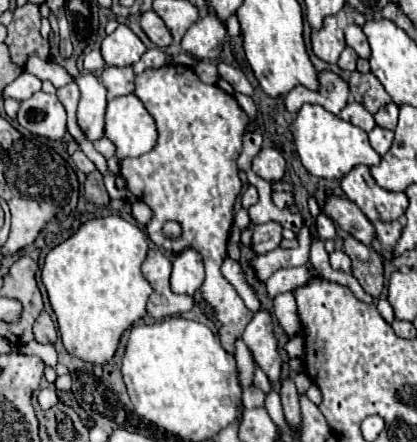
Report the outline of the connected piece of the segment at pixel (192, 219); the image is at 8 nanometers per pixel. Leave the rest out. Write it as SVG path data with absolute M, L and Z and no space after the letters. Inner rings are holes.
M164 65L160 69L146 69L144 73L136 75L136 91L134 95L144 103L148 113L154 117L158 125L158 143L156 147L136 159L124 159L120 161L120 175L126 179L128 191L144 201L152 209L152 219L146 225L148 237L168 253L182 253L186 249L196 249L204 257L206 265L206 279L200 287L202 297L206 303L214 309L214 317L220 323L218 329L218 339L222 347L234 355L236 339L242 337L246 325L252 321L254 313L244 305L236 289L224 279L220 267L222 261L228 257L226 255L226 245L228 245L228 233L230 225L234 223L234 201L242 191L242 181L238 177L238 155L242 153L242 135L248 125L248 115L240 109L236 99L228 93L224 93L218 85L208 85L202 83L192 67L186 65ZM166 221L178 221L182 223L184 235L178 241L170 241L162 235L162 225Z

